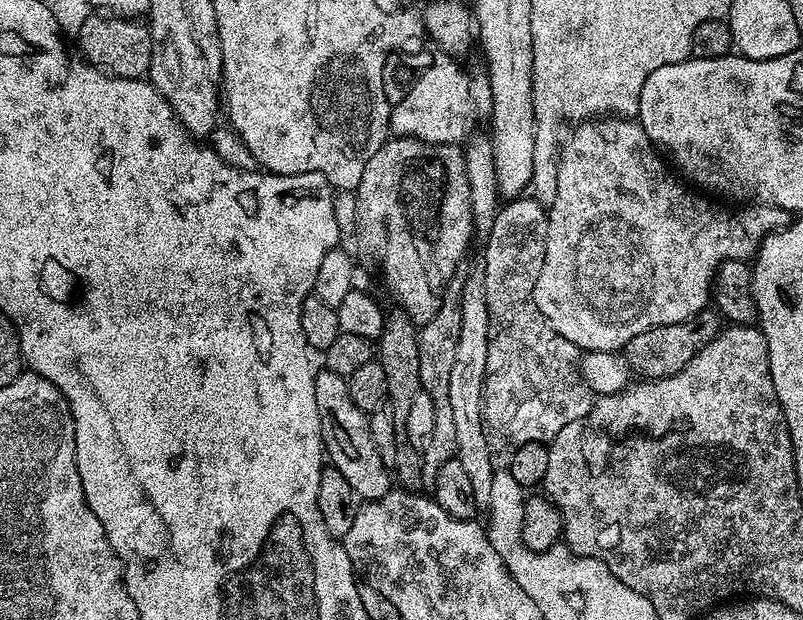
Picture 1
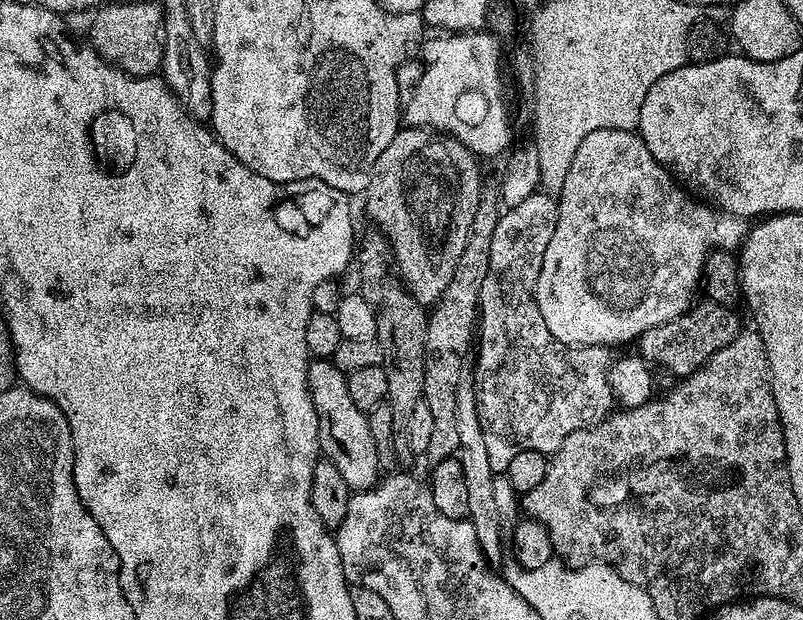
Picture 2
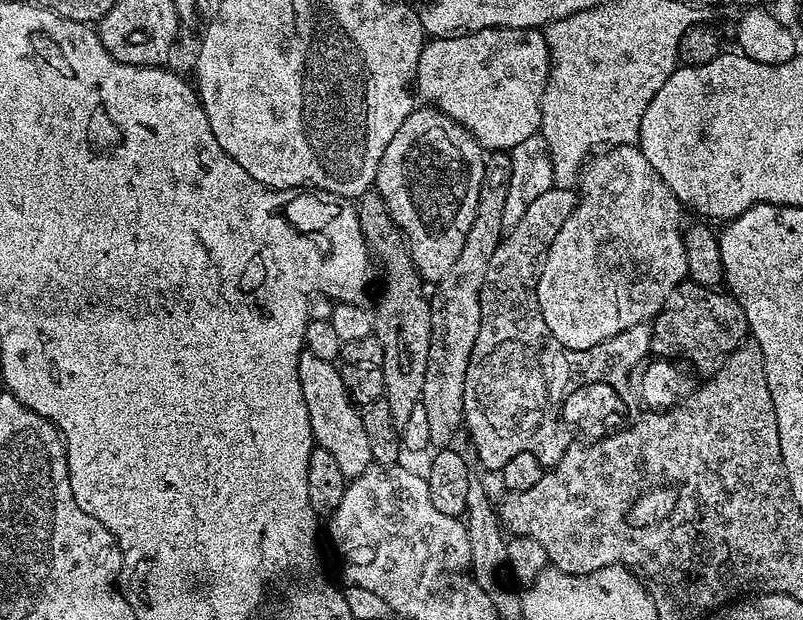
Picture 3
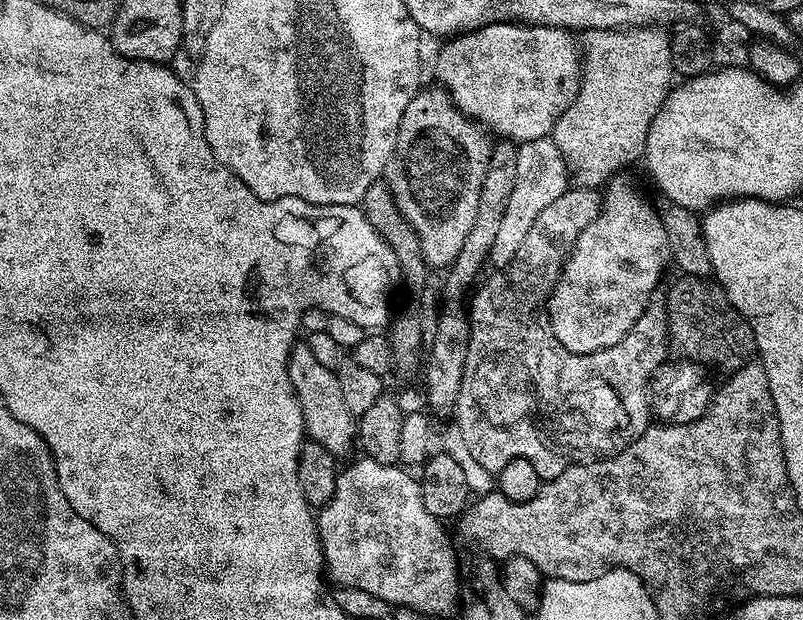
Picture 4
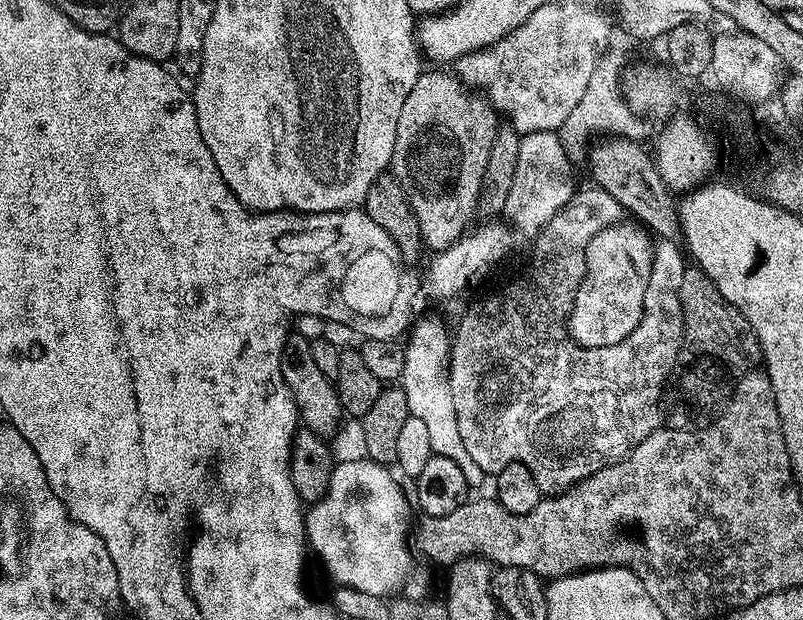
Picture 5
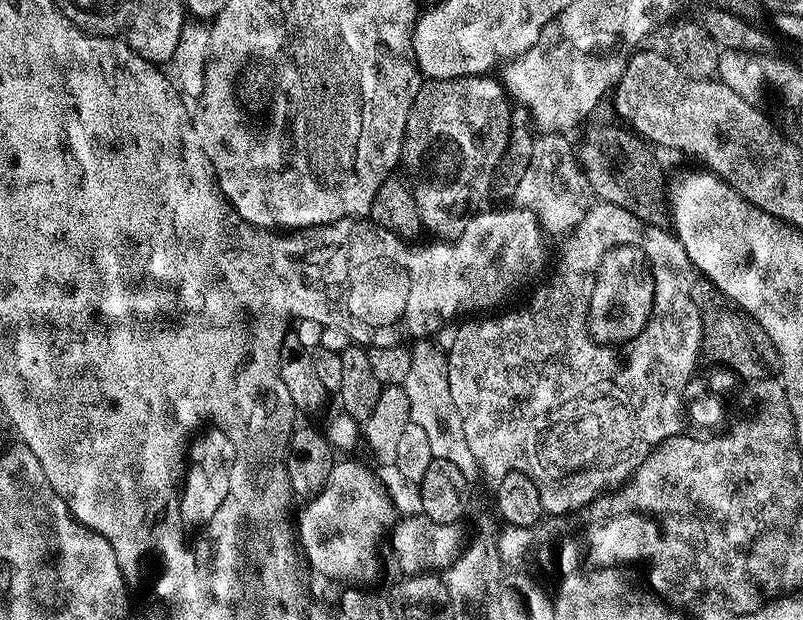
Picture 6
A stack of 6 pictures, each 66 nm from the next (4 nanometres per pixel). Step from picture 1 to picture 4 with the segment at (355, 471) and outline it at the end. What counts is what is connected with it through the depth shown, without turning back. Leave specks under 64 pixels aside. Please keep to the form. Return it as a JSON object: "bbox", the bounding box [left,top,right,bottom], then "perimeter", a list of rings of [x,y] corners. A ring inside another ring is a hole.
{"bbox":[288,342,357,458],"perimeter":[[[306,342],[292,345],[288,355],[288,382],[292,385],[294,394],[302,406],[304,431],[307,439],[318,442],[318,446],[326,446],[330,454],[337,458],[351,450],[352,444],[357,443],[357,417],[350,410],[346,410],[346,401],[342,398],[342,390],[338,386],[335,372],[326,370],[316,361],[316,357]]]}

